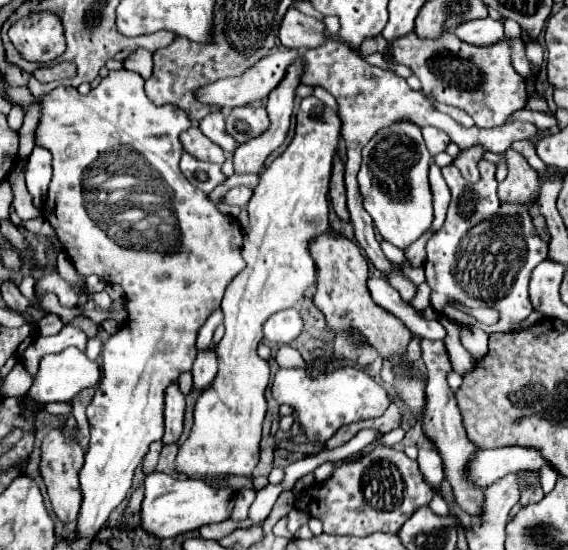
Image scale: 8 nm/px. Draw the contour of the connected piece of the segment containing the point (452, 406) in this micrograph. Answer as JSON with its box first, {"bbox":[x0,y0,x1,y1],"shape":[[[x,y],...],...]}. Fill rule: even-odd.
{"bbox":[421,340,483,516],"shape":[[[421,340],[421,358],[423,358],[423,364],[427,368],[427,388],[425,388],[425,394],[427,394],[427,406],[423,410],[423,424],[425,424],[425,432],[427,436],[431,438],[431,442],[437,446],[441,458],[443,458],[443,466],[445,466],[445,476],[449,478],[451,486],[453,486],[453,494],[455,494],[455,500],[457,504],[467,510],[471,516],[475,516],[475,512],[479,512],[479,504],[483,502],[483,490],[481,488],[475,488],[473,484],[467,482],[465,478],[465,468],[467,468],[467,462],[471,460],[471,456],[475,454],[475,444],[469,442],[467,438],[467,432],[463,428],[463,418],[461,418],[461,412],[457,408],[457,400],[447,384],[447,374],[451,372],[451,362],[449,362],[449,356],[447,356],[447,350],[445,350],[445,344],[435,340]]]}

